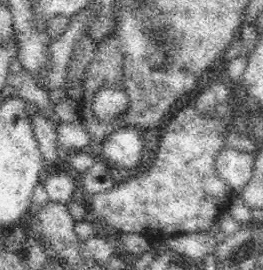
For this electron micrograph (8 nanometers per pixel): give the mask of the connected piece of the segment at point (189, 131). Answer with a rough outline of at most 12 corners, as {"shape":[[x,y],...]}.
{"shape":[[183,107],[140,176],[82,204],[96,228],[209,231],[233,190],[221,121]]}

